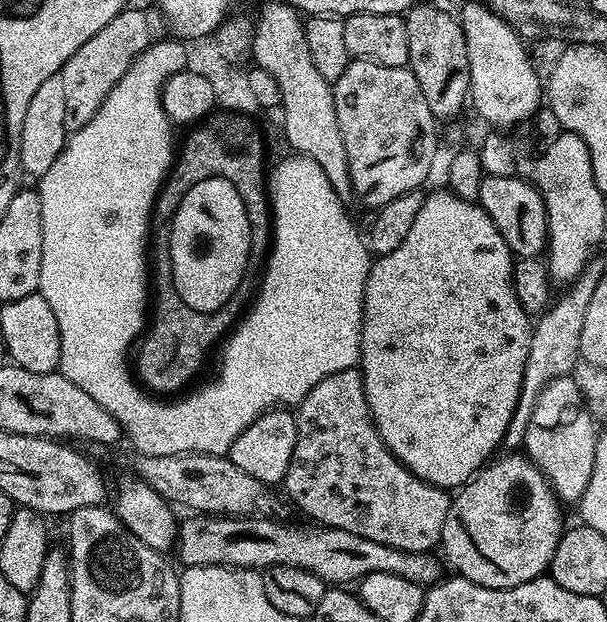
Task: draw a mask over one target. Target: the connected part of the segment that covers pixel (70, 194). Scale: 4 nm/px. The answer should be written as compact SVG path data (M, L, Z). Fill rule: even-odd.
M159 40L154 42L149 48L143 52L139 58L134 59L134 63L128 68L128 72L124 72L124 76L120 76L120 80L112 88L112 92L108 92L108 96L100 104L100 108L96 112L96 116L92 116L92 120L88 120L88 124L84 124L84 128L80 128L76 133L71 134L66 147L60 152L60 156L56 156L56 161L52 163L52 168L48 168L48 172L44 172L40 176L40 181L42 182L36 186L36 191L40 200L40 212L42 213L42 226L43 226L43 259L40 260L40 278L37 293L40 293L44 296L44 300L48 300L48 308L52 308L52 312L56 316L56 324L60 328L60 360L58 361L58 370L61 374L68 380L72 380L72 384L76 384L76 388L84 388L84 392L88 392L88 396L92 396L92 400L96 400L96 404L100 404L100 408L104 408L107 412L113 416L113 418L118 421L121 433L126 434L130 437L130 442L135 451L139 454L147 454L148 456L172 456L173 454L220 454L225 455L229 451L230 446L236 440L236 436L240 436L240 432L244 432L244 428L248 428L248 424L252 424L252 420L262 417L267 410L271 408L290 408L295 404L304 401L308 396L308 392L312 388L316 388L316 384L320 384L320 380L324 380L324 376L332 376L332 372L344 372L345 370L355 369L359 365L360 355L362 353L362 305L364 304L364 284L368 280L368 272L370 271L370 263L372 261L371 251L368 249L367 239L364 237L363 231L362 234L360 231L354 227L354 222L350 219L350 214L346 211L347 203L343 199L338 197L338 193L332 188L332 184L328 180L328 176L324 176L324 168L320 168L320 164L316 164L316 160L311 158L303 158L301 156L290 156L294 158L286 158L283 162L273 163L272 169L268 174L268 193L270 196L270 204L272 207L272 249L269 251L268 259L270 258L270 263L266 266L266 275L262 278L262 291L258 294L258 299L253 299L252 305L245 311L244 317L233 327L232 333L225 339L224 345L221 347L222 350L222 363L218 366L218 375L215 376L211 382L206 382L203 384L199 390L194 390L191 392L187 398L182 398L179 402L157 402L154 397L151 396L139 383L136 381L135 375L132 373L131 367L130 370L126 367L126 353L131 350L135 345L136 339L143 333L144 330L144 318L142 322L142 305L145 302L148 302L142 293L145 290L148 290L148 250L146 254L146 229L152 226L152 211L155 205L155 199L158 196L159 190L162 188L163 181L167 177L168 171L171 169L172 160L170 157L175 157L176 154L176 142L174 146L174 134L170 129L172 129L172 123L170 117L164 112L162 107L162 85L169 80L173 74L179 74L182 70L186 69L185 64L185 41L182 40Z

